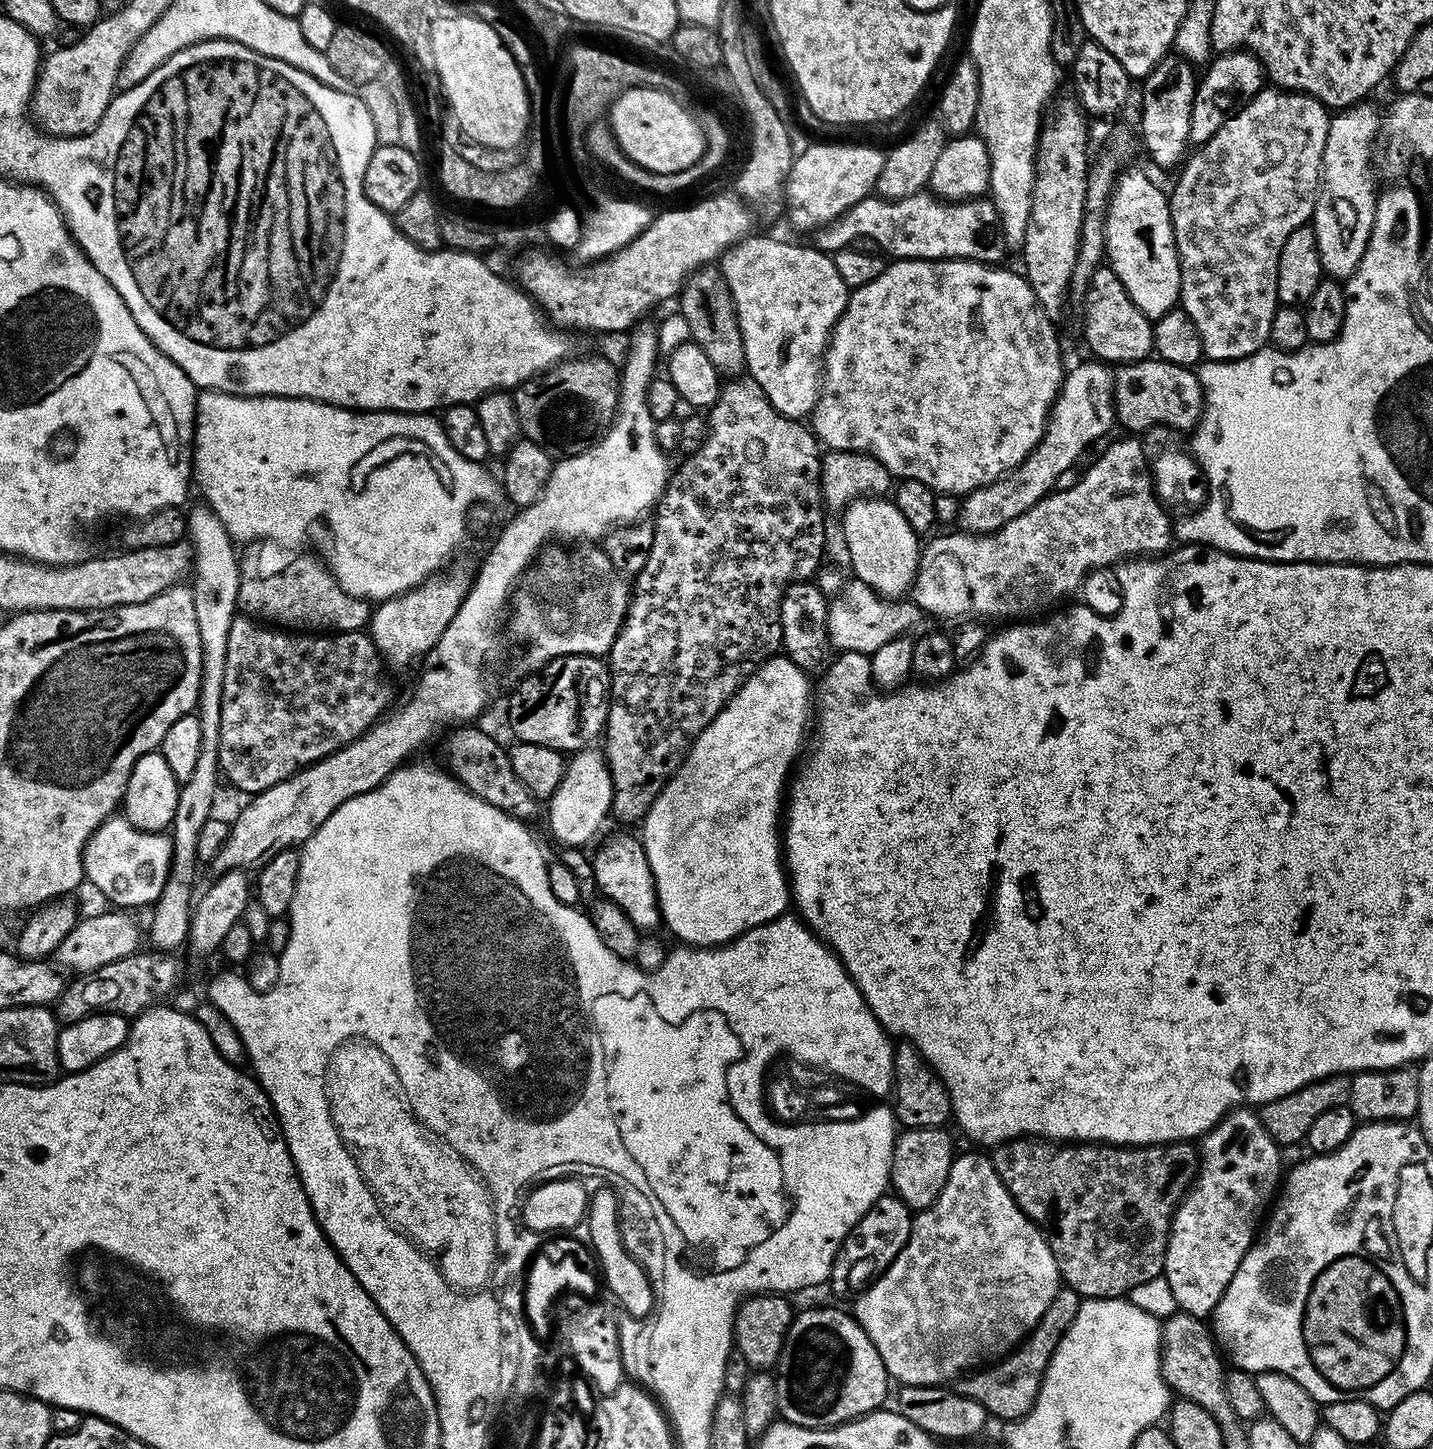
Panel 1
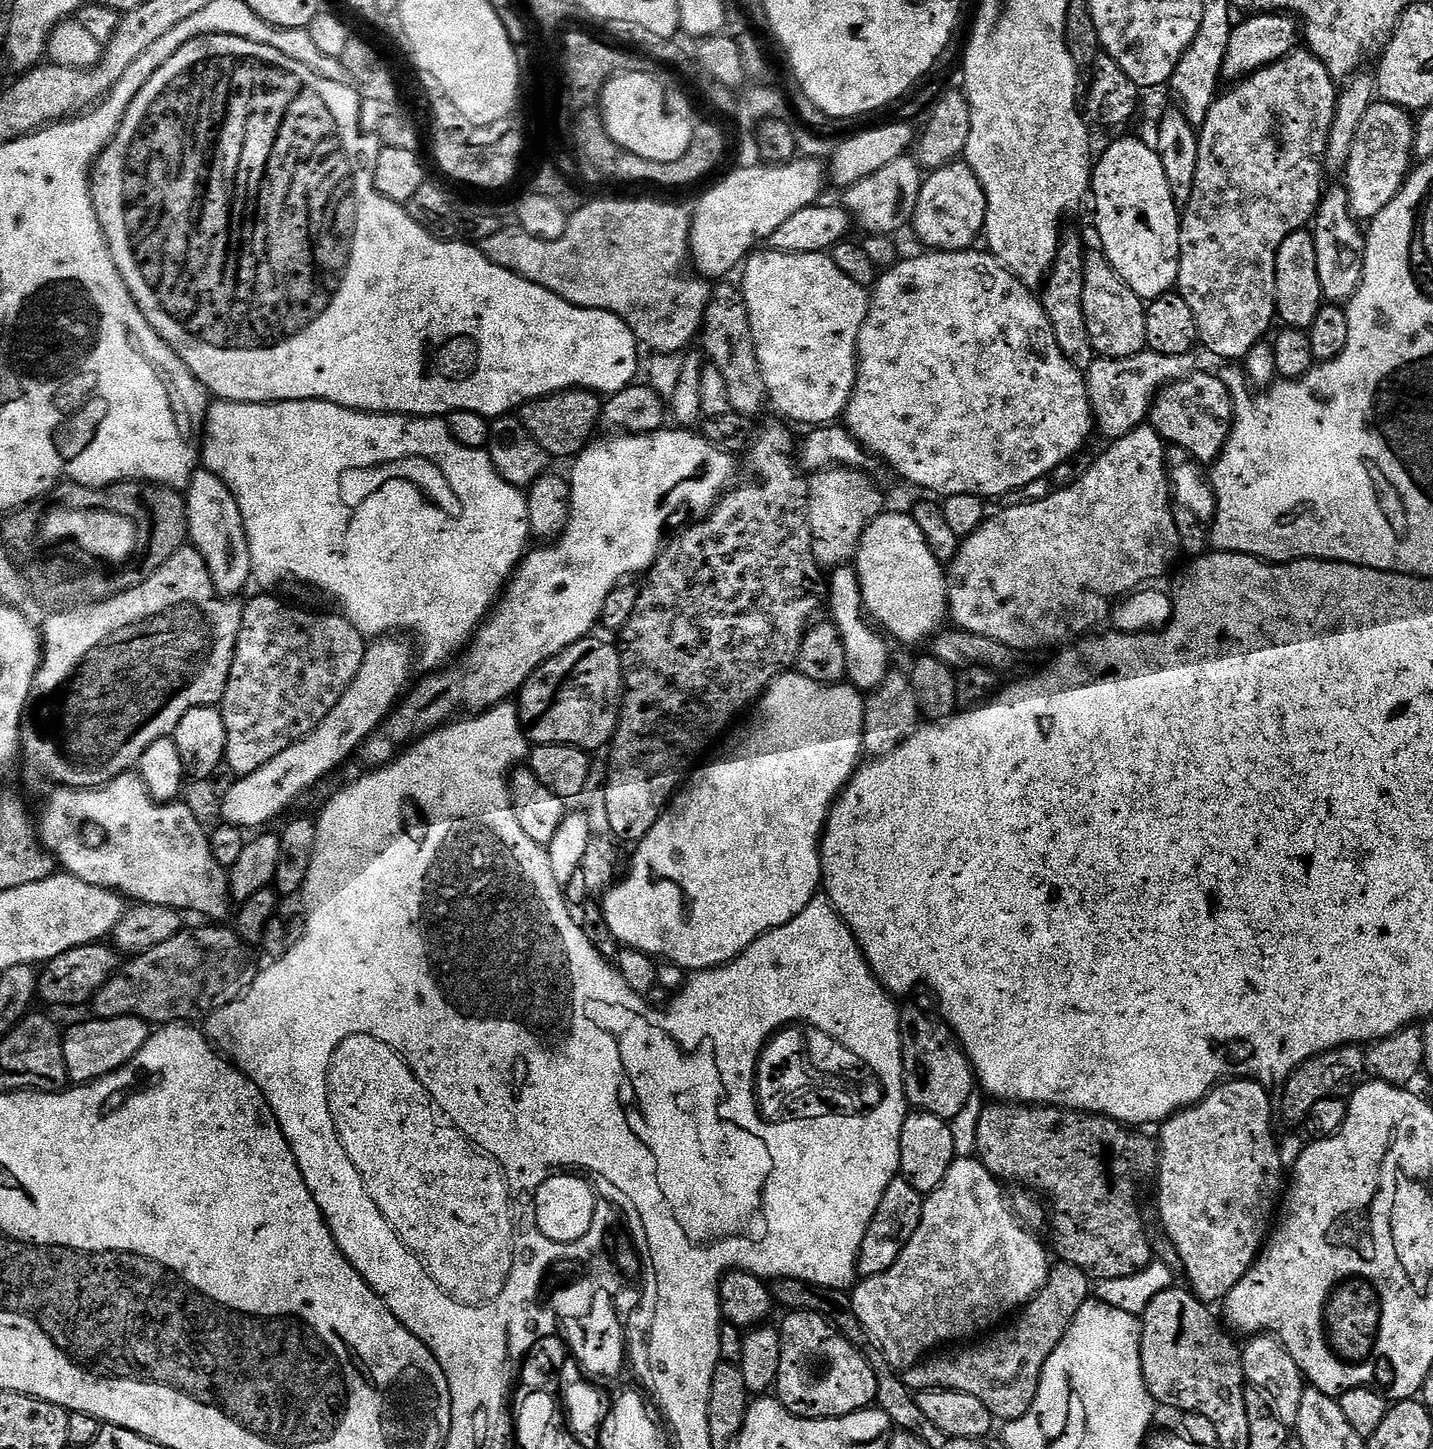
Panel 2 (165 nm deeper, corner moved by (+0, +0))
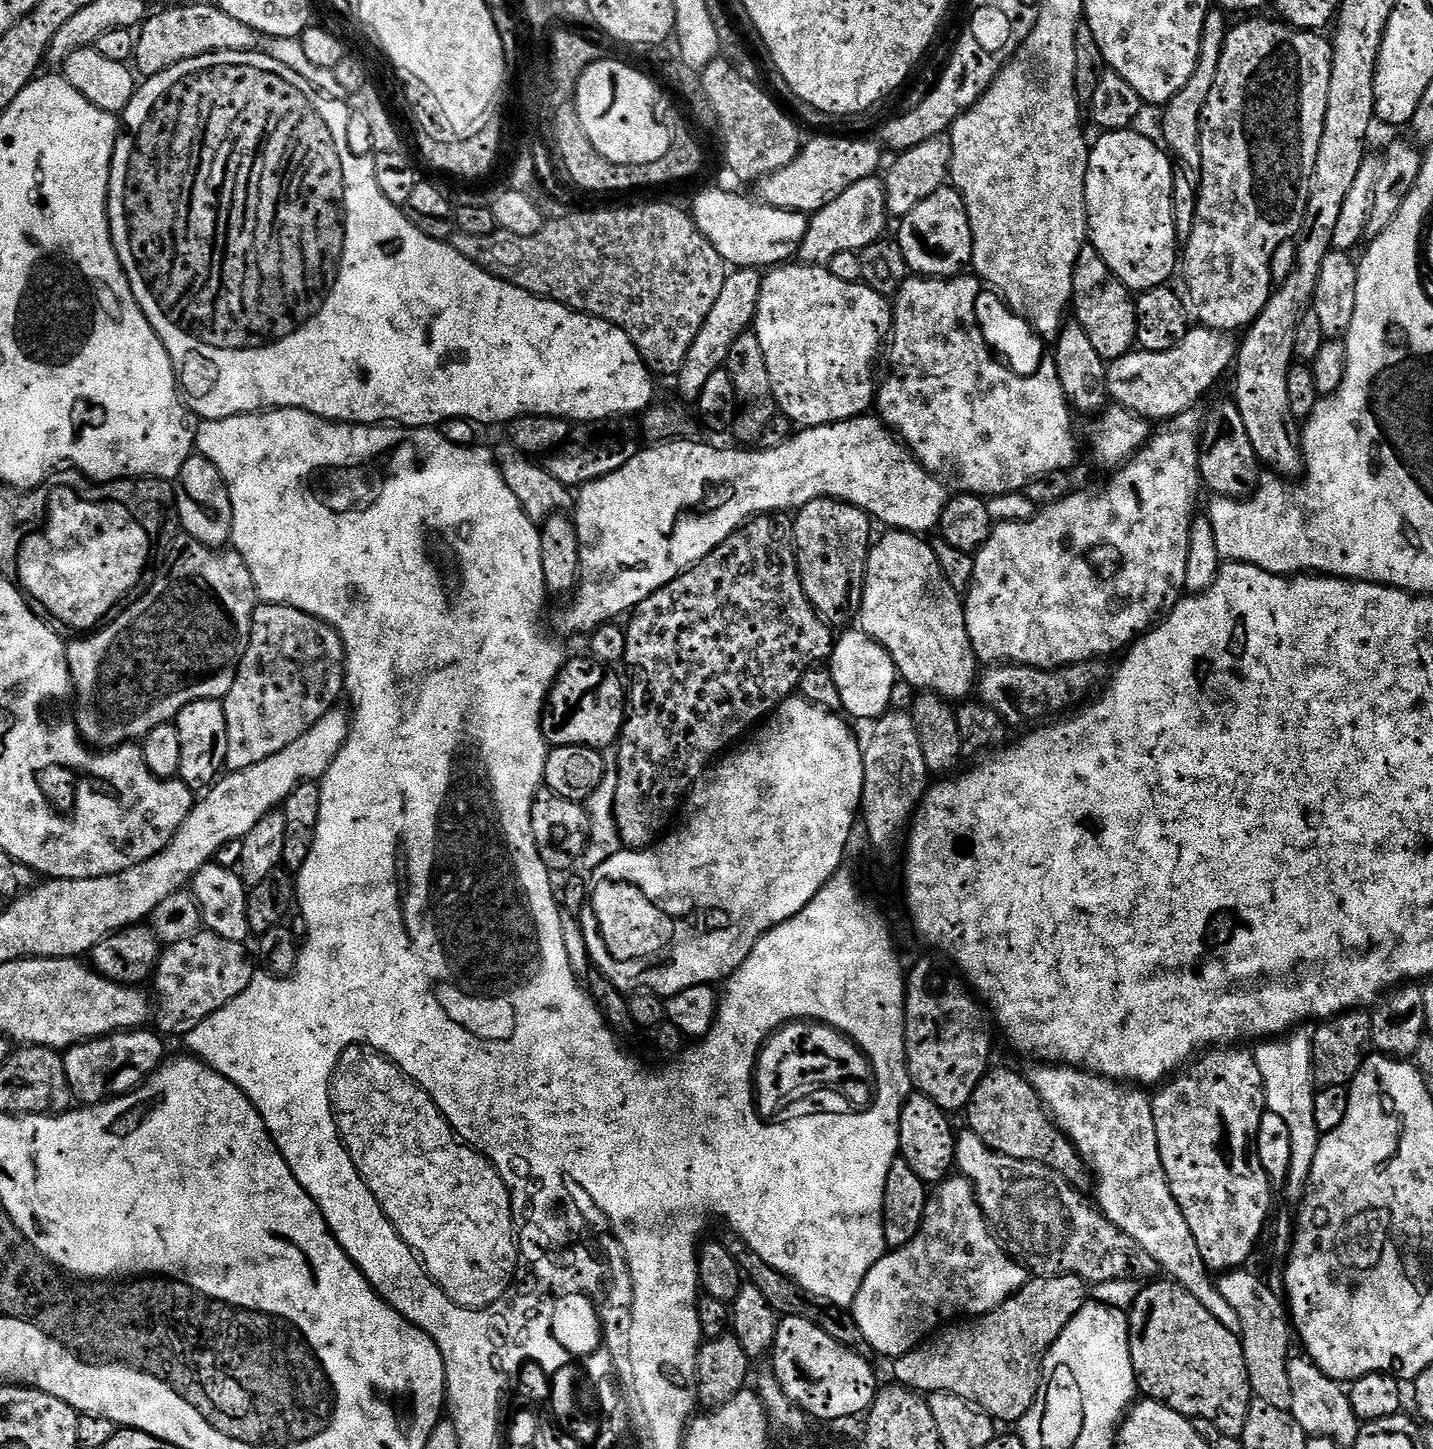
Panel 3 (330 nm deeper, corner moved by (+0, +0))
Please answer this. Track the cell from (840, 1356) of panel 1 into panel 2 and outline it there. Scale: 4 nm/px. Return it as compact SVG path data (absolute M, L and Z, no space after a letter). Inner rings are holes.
M788 1312L779 1325L782 1338L782 1362L774 1385L775 1395L802 1420L829 1420L873 1407L876 1400L876 1376L863 1351L856 1347L825 1317L813 1312Z

